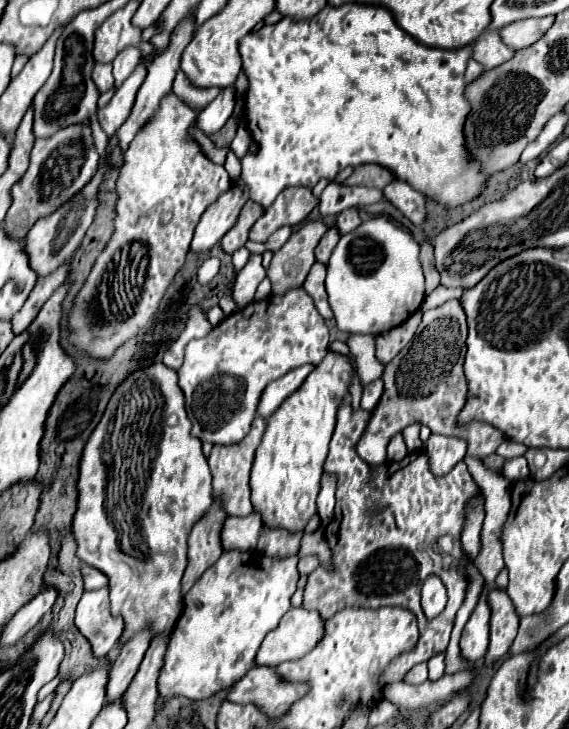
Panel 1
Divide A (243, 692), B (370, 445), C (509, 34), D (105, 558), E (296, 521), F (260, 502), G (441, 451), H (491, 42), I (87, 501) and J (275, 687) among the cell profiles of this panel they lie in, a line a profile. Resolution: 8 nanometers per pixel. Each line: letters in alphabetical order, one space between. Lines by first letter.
A J
B
C
D I
E F
G
H

